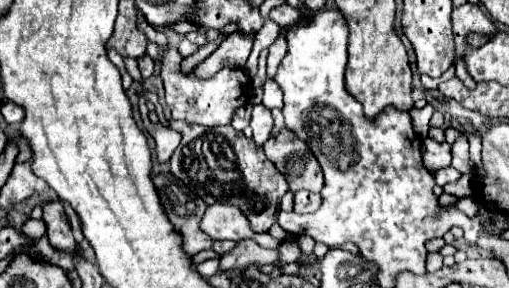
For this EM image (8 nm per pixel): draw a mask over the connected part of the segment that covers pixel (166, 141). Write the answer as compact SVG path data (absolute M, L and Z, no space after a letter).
M143 95L139 96L138 106L143 125L148 129L148 133L154 137L154 141L156 141L156 157L158 157L158 161L166 163L172 157L174 149L178 147L182 135L178 131L166 127L166 125L162 125L162 123L150 123L150 119L148 119L149 110L146 106L147 100Z

